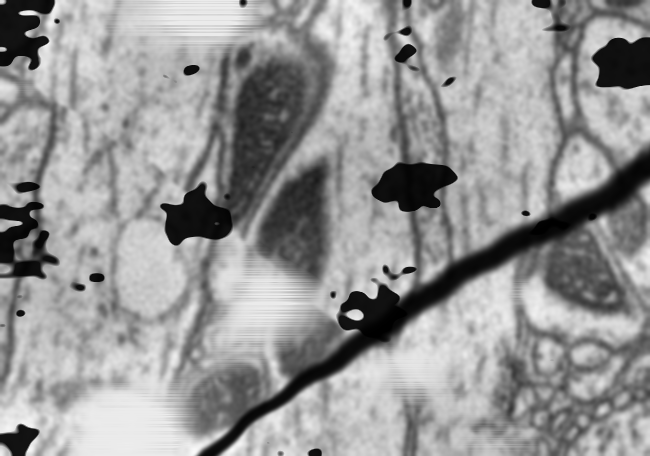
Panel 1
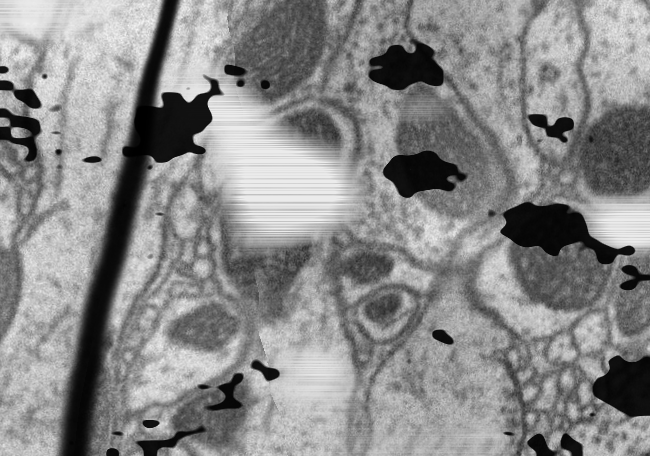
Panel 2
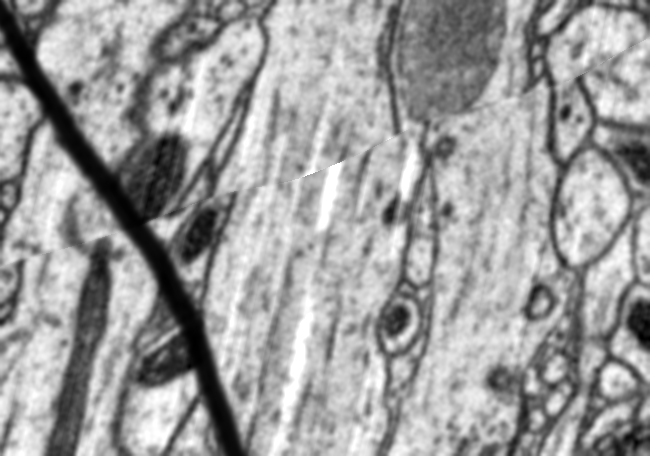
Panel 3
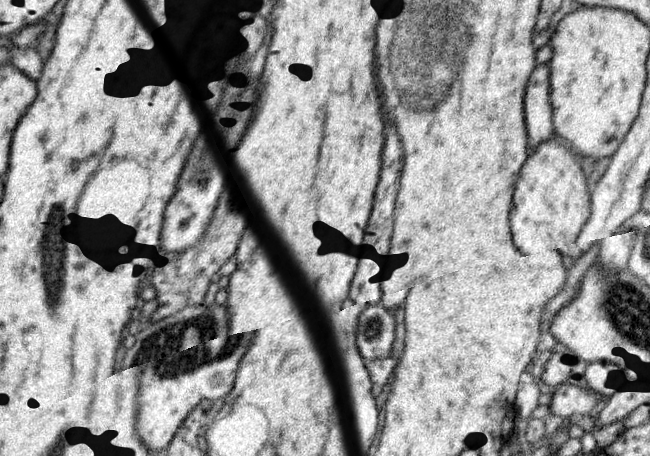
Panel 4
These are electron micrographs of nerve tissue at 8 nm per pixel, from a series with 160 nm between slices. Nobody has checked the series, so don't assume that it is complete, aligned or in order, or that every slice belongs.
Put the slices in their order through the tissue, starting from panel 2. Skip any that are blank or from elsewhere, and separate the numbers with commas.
2, 1, 4, 3

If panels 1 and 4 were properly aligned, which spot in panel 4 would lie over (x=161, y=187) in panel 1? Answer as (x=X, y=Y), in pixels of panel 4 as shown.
(x=140, y=128)

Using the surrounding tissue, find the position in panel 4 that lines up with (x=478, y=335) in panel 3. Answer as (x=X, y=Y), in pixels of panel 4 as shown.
(x=462, y=343)

